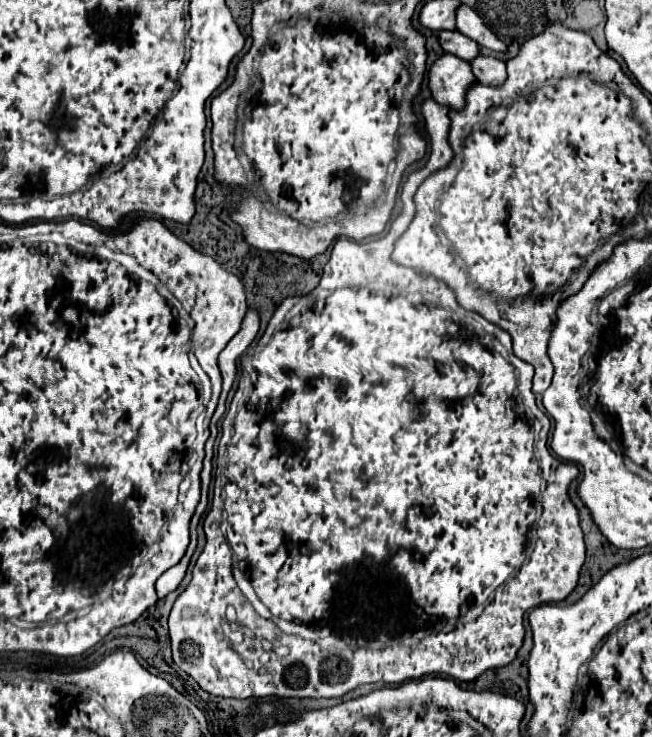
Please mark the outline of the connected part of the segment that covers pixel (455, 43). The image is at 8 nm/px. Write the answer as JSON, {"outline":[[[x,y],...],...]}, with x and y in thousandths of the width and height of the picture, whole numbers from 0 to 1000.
{"outline":[[[675,41],[672,54],[675,54],[675,62],[678,62],[681,71],[696,73],[696,76],[715,81],[715,84],[721,84],[733,73],[733,60],[727,60],[727,54],[706,46],[702,41],[696,41],[696,43]]]}

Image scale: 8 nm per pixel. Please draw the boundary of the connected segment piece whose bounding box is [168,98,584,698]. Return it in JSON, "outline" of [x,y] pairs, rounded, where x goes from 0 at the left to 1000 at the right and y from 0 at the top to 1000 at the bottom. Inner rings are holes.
{"outline":[[[660,133],[660,136],[647,138],[647,157],[653,160],[653,182],[656,182],[663,201],[660,201],[660,212],[656,212],[653,223],[647,228],[629,233],[626,244],[617,252],[613,293],[603,294],[600,290],[594,308],[586,315],[557,326],[534,326],[531,322],[512,324],[509,347],[506,347],[503,358],[497,361],[491,385],[475,399],[460,402],[460,404],[442,404],[429,415],[429,421],[433,421],[429,429],[423,426],[417,431],[405,459],[396,464],[396,469],[390,472],[390,478],[383,483],[383,488],[387,488],[383,497],[390,499],[390,510],[374,507],[374,513],[371,513],[377,554],[365,554],[365,564],[359,567],[357,590],[353,594],[348,613],[340,619],[333,616],[328,676],[319,700],[313,706],[316,741],[298,765],[294,787],[291,787],[288,798],[270,811],[261,839],[258,839],[267,901],[276,909],[282,909],[291,920],[298,920],[304,925],[304,931],[325,944],[340,944],[340,947],[383,947],[383,944],[521,947],[531,939],[537,939],[555,928],[567,928],[567,925],[607,928],[607,925],[620,925],[620,923],[647,920],[656,915],[687,915],[706,925],[721,925],[721,923],[733,920],[739,912],[745,912],[752,906],[776,904],[791,893],[791,885],[798,882],[801,868],[804,868],[804,847],[801,847],[804,830],[810,830],[813,825],[822,825],[828,820],[837,820],[837,817],[862,817],[883,798],[887,779],[896,765],[896,733],[893,733],[893,716],[890,716],[890,706],[887,706],[887,689],[880,687],[880,681],[871,673],[871,659],[880,649],[887,649],[887,635],[880,635],[880,630],[874,630],[874,627],[853,624],[851,619],[840,612],[842,567],[837,567],[834,559],[825,556],[816,529],[807,529],[807,537],[804,537],[810,551],[804,548],[804,540],[794,532],[794,518],[798,518],[798,524],[807,526],[810,516],[807,516],[807,507],[801,507],[801,516],[798,516],[798,505],[788,502],[785,497],[804,499],[801,491],[788,488],[785,478],[778,476],[776,469],[742,448],[742,442],[739,442],[739,437],[745,437],[742,431],[736,431],[733,426],[712,423],[706,415],[699,415],[699,410],[687,410],[687,412],[681,410],[681,402],[696,399],[684,385],[669,383],[666,377],[647,377],[632,364],[617,364],[598,353],[598,342],[601,342],[607,323],[626,309],[629,299],[635,296],[632,266],[635,266],[638,255],[644,252],[644,247],[650,242],[656,242],[663,233],[681,228],[693,217],[693,204],[687,198],[687,174],[690,174],[687,147]],[[819,588],[825,594],[821,604]],[[340,700],[350,700],[347,727],[337,719]],[[819,700],[828,700],[825,735],[813,752],[811,761],[804,765],[801,746],[807,741],[810,716],[819,711]],[[457,744],[469,744],[469,746],[475,746],[475,752],[466,752],[463,746],[457,749]],[[561,744],[607,744],[607,746],[595,749],[595,757],[586,765],[580,765],[577,757],[561,749]],[[356,749],[365,760],[374,760],[380,765],[383,788],[367,768],[359,768],[356,779]],[[610,782],[617,782],[617,787],[623,787],[623,792],[629,792],[629,798],[598,798],[598,792],[610,792]],[[764,795],[770,795],[770,811],[764,811],[764,806],[761,806],[761,814],[752,817],[730,841],[702,847],[702,839],[718,825],[724,825],[727,820],[745,817],[752,803],[758,803]],[[374,817],[383,817],[396,836],[399,836],[397,830],[417,830],[425,840],[436,839],[436,845],[440,845],[437,841],[446,841],[446,849],[456,851],[456,858],[448,856],[446,860],[440,860],[428,852],[425,843],[399,836],[399,841],[405,844],[400,849],[400,872],[403,877],[417,877],[417,881],[410,901],[399,900],[396,886],[391,886],[391,909],[374,901],[368,887],[347,871],[347,866],[340,860],[340,841],[344,841],[347,822],[350,820],[371,822]],[[540,833],[552,836],[546,849],[558,868],[546,866],[543,868],[546,877],[540,877],[537,882],[494,882],[486,874],[485,852],[503,849],[512,858],[534,860],[531,847],[540,844]],[[426,860],[436,863],[433,874],[426,874]]]}

